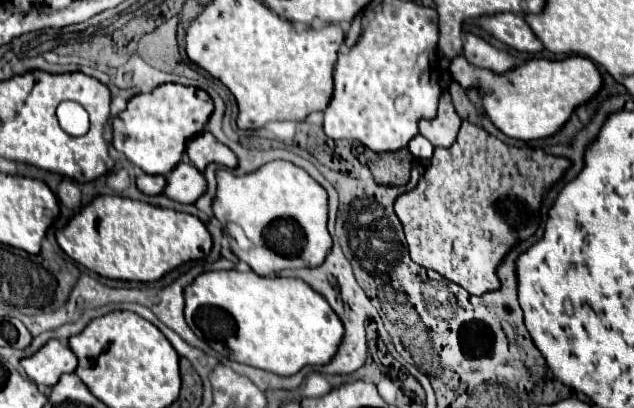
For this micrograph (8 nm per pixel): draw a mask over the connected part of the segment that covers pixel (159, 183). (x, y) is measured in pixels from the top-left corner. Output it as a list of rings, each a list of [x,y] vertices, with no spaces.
[[[138,175],[136,185],[146,195],[160,195],[166,187],[166,177],[164,175]]]

